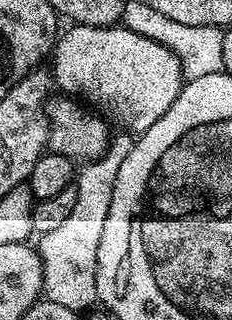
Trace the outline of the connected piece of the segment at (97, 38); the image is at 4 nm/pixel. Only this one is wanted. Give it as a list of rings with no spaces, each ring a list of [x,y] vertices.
[[[73,24],[68,28],[70,30],[66,34],[64,31],[58,37],[51,54],[56,85],[60,89],[62,86],[66,95],[80,96],[110,123],[118,122],[121,128],[129,132],[151,128],[151,124],[155,124],[155,120],[159,120],[159,116],[163,116],[163,112],[175,104],[181,94],[183,75],[181,60],[173,49],[129,30],[124,24]]]

